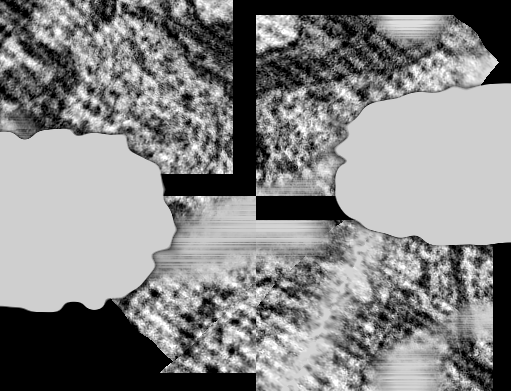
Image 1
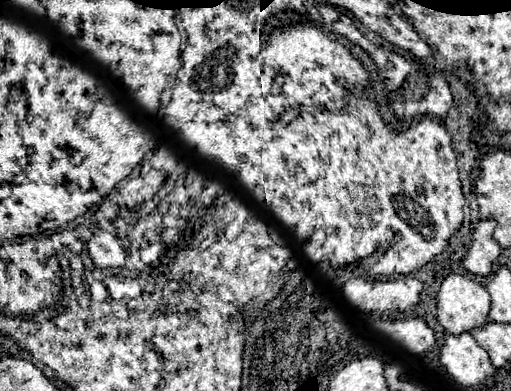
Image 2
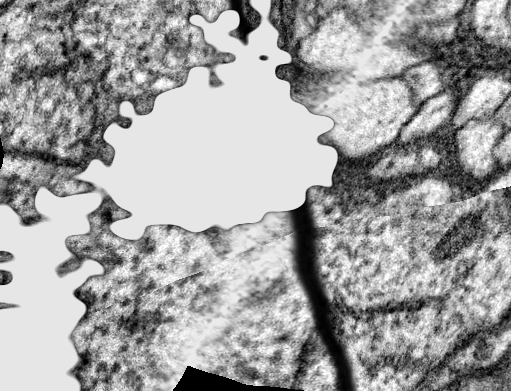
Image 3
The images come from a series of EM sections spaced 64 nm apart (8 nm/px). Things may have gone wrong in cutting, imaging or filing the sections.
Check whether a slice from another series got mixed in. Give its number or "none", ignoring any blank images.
none

